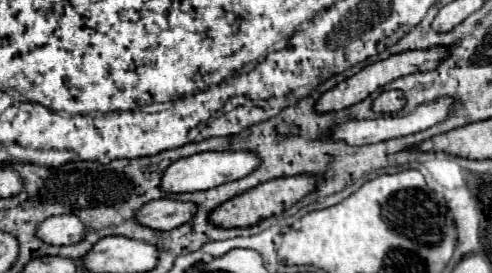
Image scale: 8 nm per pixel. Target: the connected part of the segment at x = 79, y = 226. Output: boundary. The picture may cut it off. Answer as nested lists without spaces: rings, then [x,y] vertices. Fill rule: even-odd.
[[[74,214],[52,216],[38,226],[38,238],[46,244],[62,246],[62,244],[78,244],[86,236],[88,228]]]

